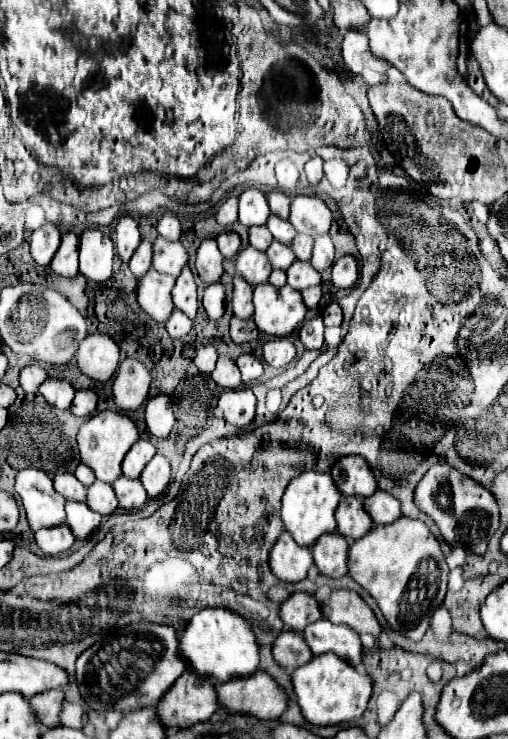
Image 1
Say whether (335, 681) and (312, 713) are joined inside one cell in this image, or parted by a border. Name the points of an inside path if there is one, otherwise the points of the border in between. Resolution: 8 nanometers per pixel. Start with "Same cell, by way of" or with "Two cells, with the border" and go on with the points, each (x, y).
Same cell, by way of (318, 693)

